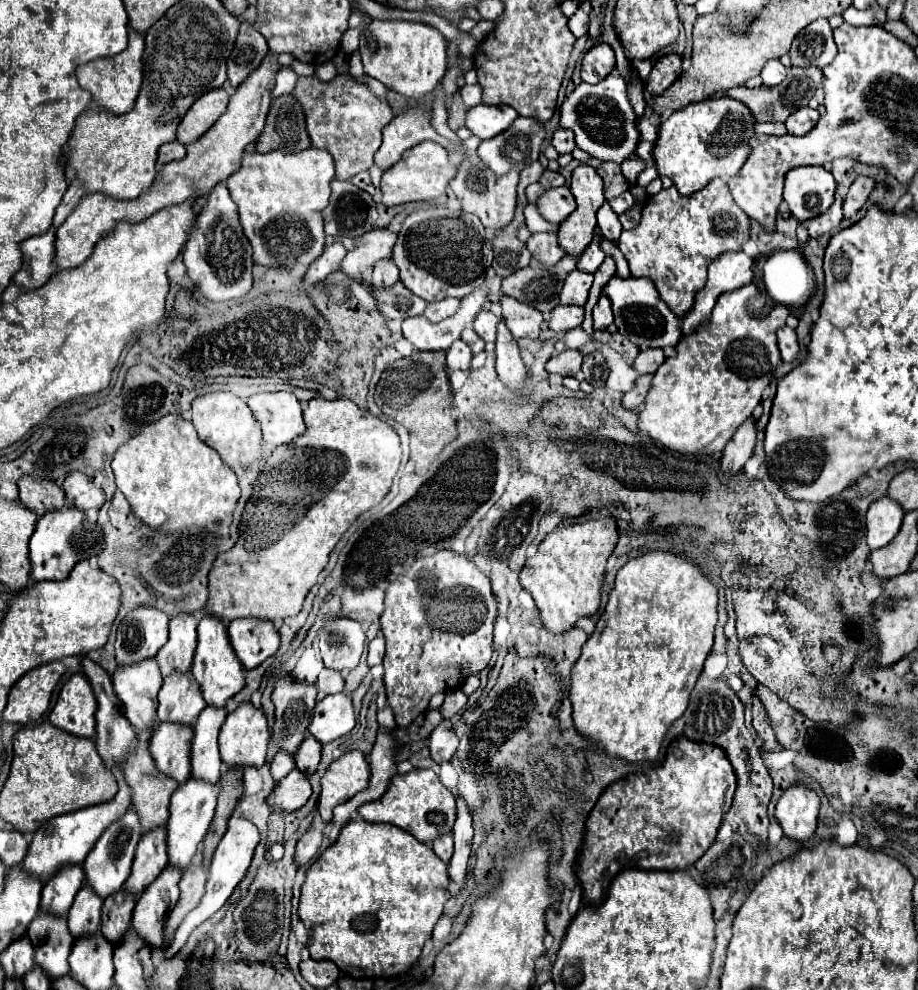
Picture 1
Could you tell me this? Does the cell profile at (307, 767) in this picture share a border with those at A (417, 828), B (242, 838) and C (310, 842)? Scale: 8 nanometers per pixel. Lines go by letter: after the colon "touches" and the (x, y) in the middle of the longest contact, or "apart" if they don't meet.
A: apart
B: apart
C: apart

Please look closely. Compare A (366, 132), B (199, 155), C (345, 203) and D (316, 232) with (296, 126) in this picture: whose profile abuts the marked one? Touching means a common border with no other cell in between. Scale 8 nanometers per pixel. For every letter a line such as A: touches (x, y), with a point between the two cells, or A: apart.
A: touches (304, 117)
B: touches (265, 120)
C: apart
D: touches (283, 150)

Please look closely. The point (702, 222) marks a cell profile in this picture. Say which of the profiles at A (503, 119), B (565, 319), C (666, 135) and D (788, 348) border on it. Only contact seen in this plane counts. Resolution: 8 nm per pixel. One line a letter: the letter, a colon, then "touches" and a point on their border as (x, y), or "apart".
A: apart
B: apart
C: touches (697, 190)
D: apart

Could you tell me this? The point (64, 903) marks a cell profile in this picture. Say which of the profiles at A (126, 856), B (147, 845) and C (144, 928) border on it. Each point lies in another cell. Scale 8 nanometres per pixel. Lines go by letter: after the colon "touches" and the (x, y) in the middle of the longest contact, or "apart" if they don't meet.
A: touches (83, 873)
B: apart
C: apart

